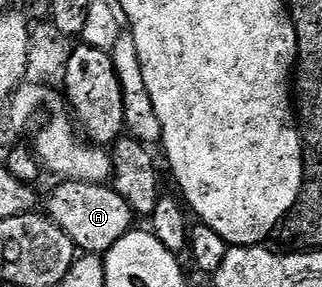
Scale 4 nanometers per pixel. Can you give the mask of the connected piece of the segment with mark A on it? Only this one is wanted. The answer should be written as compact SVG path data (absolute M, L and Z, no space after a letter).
M67 180L56 185L60 186L49 192L45 202L43 199L42 210L51 222L58 224L62 232L66 232L66 236L70 236L77 251L103 256L134 228L134 213L130 204L111 185Z

